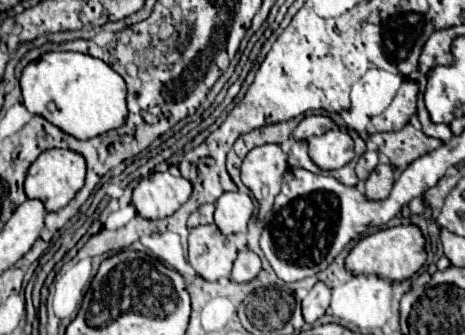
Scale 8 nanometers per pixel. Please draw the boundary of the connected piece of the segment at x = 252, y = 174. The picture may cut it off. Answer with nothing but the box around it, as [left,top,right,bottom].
[241,144,287,227]

